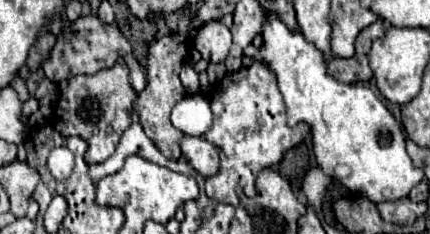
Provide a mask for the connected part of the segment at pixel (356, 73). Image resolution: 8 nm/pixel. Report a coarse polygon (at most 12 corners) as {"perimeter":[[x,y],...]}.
{"perimeter":[[381,18],[363,28],[351,58],[331,58],[329,74],[345,84],[367,82],[371,42],[385,34]]}

